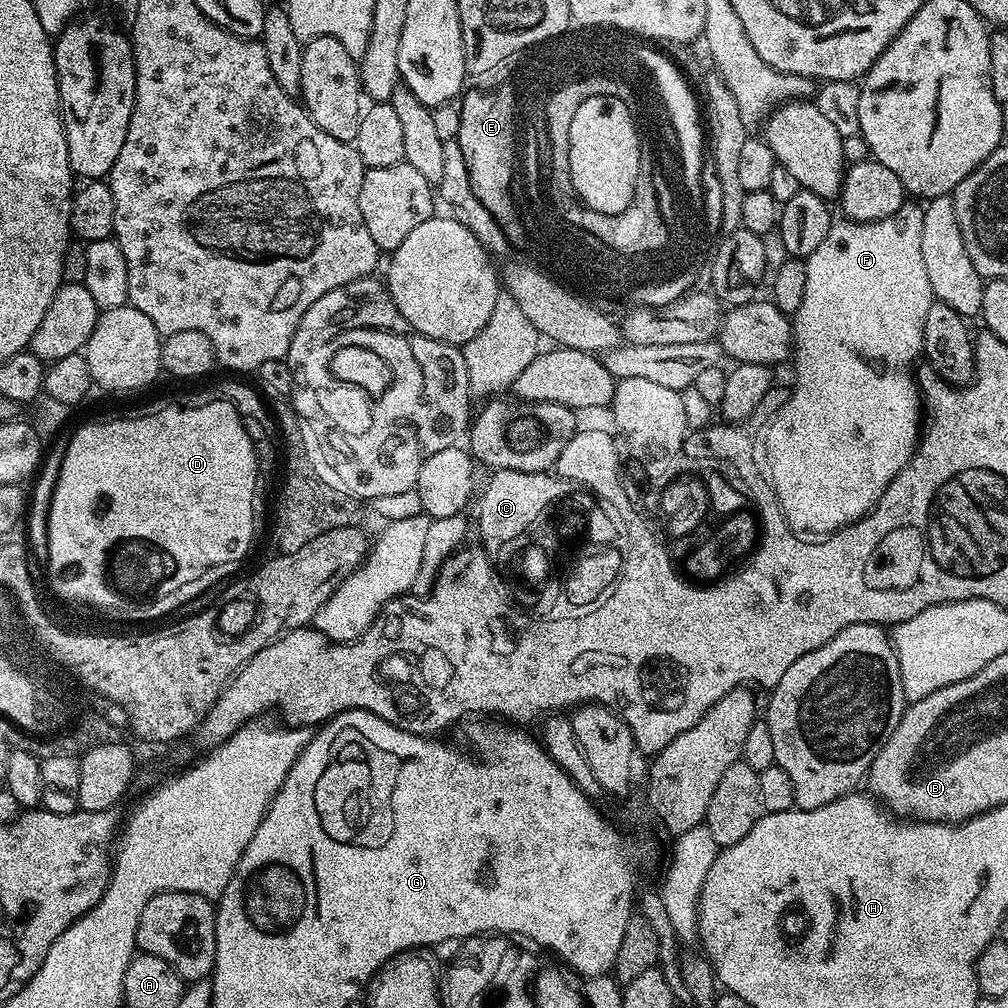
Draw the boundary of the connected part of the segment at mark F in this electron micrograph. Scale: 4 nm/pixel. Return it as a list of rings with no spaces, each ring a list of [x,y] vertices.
[[[905,202],[897,212],[890,218],[882,218],[875,220],[869,224],[860,224],[857,220],[849,220],[847,218],[833,223],[830,234],[826,234],[826,239],[818,245],[818,250],[814,250],[814,254],[806,257],[806,291],[802,294],[802,306],[798,306],[798,310],[791,317],[792,321],[792,342],[794,345],[794,361],[796,360],[796,385],[791,385],[788,393],[788,401],[786,406],[782,406],[777,410],[776,417],[769,420],[766,425],[766,431],[762,436],[762,464],[766,469],[767,479],[770,481],[772,489],[776,491],[776,497],[780,503],[780,511],[783,512],[785,520],[788,525],[792,527],[797,533],[800,534],[831,534],[839,532],[841,528],[846,527],[848,524],[853,524],[856,520],[861,520],[862,517],[868,515],[872,508],[882,498],[882,494],[886,490],[886,486],[890,486],[890,482],[902,469],[904,469],[910,462],[910,458],[916,452],[916,446],[920,439],[922,431],[922,397],[920,390],[916,386],[913,373],[910,369],[921,359],[924,343],[922,342],[922,330],[926,326],[926,310],[930,310],[933,302],[933,294],[930,290],[930,278],[926,278],[926,266],[922,263],[922,218],[924,217],[924,209],[919,203]]]

